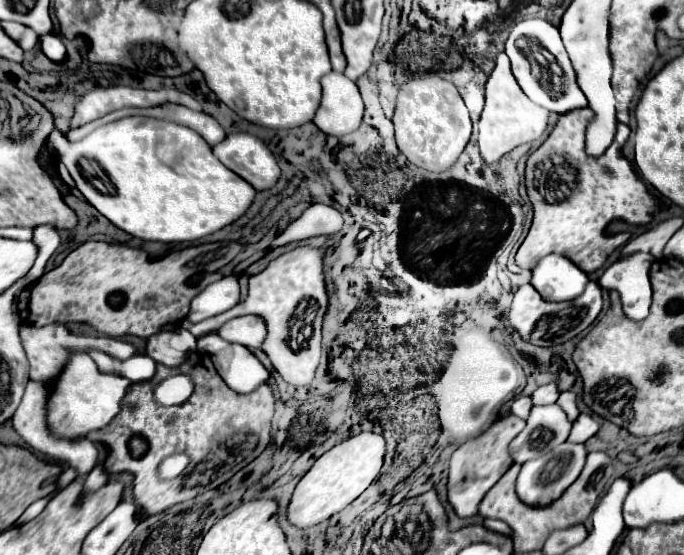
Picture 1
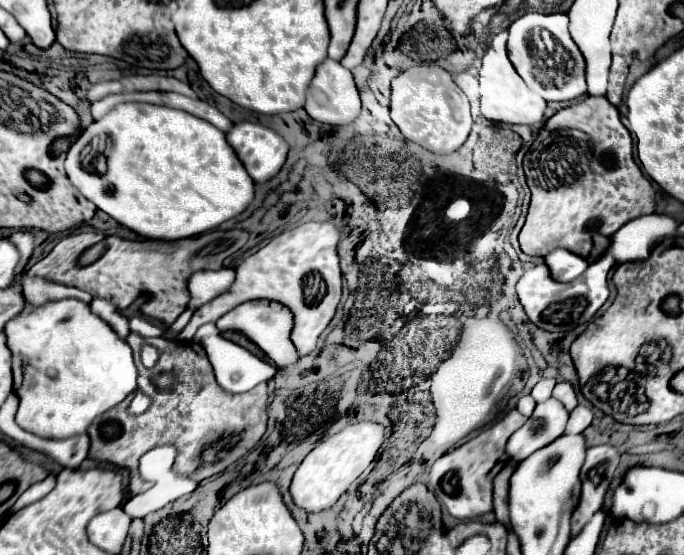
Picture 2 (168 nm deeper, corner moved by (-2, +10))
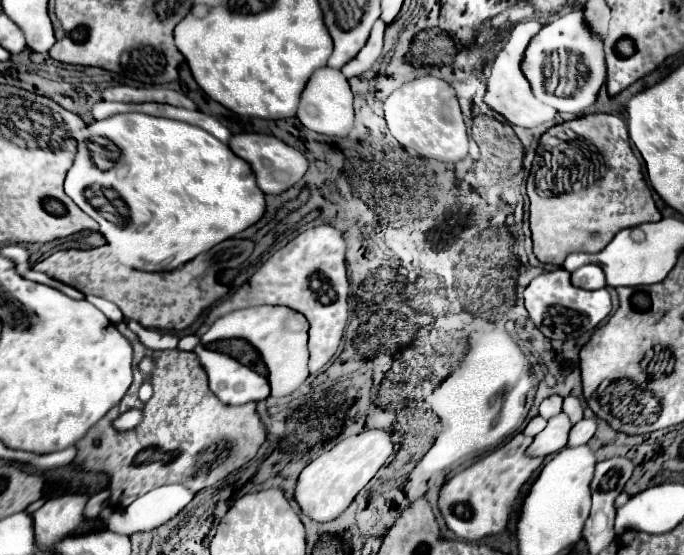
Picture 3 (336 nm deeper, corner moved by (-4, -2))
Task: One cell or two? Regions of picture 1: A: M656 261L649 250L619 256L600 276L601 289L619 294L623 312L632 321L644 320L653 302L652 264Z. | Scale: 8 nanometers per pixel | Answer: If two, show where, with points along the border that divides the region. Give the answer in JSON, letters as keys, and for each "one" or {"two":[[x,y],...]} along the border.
{"A":"one"}

